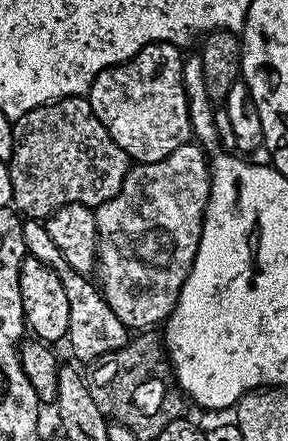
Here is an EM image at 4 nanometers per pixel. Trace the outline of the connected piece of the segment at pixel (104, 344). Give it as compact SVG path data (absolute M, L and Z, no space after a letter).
M25 220L21 225L21 233L25 239L26 253L41 260L47 267L51 267L63 283L70 311L66 339L72 354L83 364L89 364L105 353L117 352L125 348L131 339L129 329L111 310L98 285L94 281L92 283L89 280L91 278L84 273L77 272L67 262L62 251L55 246L54 239L50 237L44 223L39 220Z

